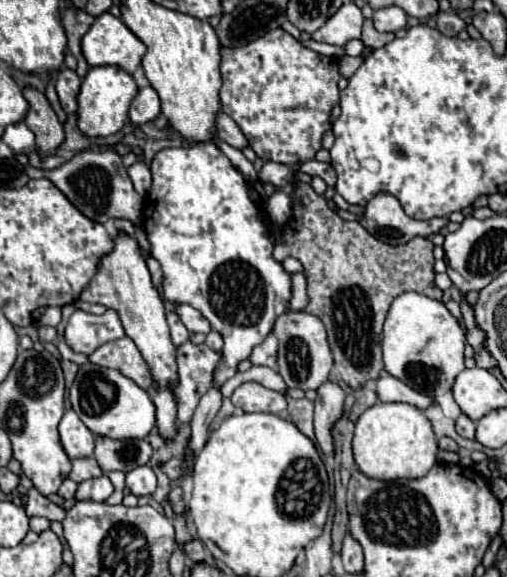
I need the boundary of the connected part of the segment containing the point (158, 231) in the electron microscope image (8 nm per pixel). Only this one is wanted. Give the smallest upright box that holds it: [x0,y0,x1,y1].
[145,142,291,548]

